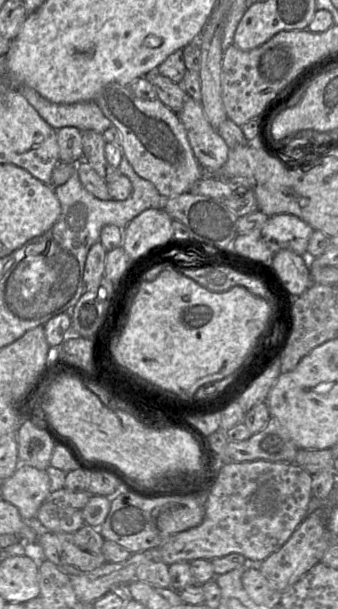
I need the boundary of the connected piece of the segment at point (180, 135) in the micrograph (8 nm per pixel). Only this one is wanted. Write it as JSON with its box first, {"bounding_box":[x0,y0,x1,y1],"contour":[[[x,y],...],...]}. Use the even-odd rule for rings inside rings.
{"bounding_box":[95,82,204,198],"contour":[[[117,82],[105,85],[96,95],[95,103],[111,124],[119,131],[122,141],[121,150],[133,170],[143,179],[151,182],[164,198],[191,192],[193,185],[204,174],[189,144],[186,130],[178,114],[165,106],[159,99],[144,100],[133,94],[130,87]]]}

